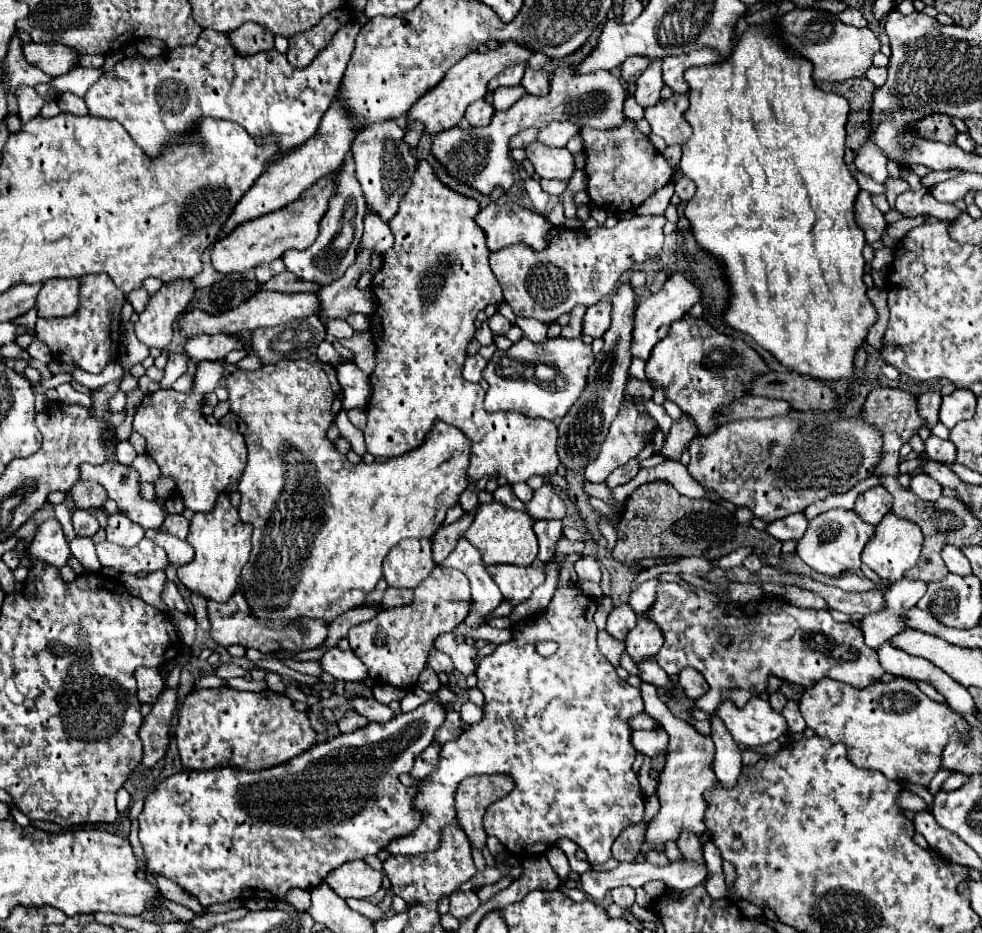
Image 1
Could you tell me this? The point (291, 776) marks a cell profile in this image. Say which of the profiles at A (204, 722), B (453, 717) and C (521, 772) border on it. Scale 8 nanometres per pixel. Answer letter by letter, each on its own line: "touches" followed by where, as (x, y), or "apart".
A: touches (257, 770)
B: touches (440, 725)
C: touches (416, 827)

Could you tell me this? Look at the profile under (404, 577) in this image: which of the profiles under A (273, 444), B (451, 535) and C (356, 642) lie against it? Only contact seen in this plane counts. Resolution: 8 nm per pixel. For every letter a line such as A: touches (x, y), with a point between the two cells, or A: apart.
A: touches (395, 545)
B: touches (431, 552)
C: touches (425, 578)

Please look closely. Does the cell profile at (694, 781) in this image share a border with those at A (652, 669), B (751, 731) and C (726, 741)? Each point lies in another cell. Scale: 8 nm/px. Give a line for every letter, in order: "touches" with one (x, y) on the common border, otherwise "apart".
A: touches (650, 683)
B: apart
C: touches (713, 757)

